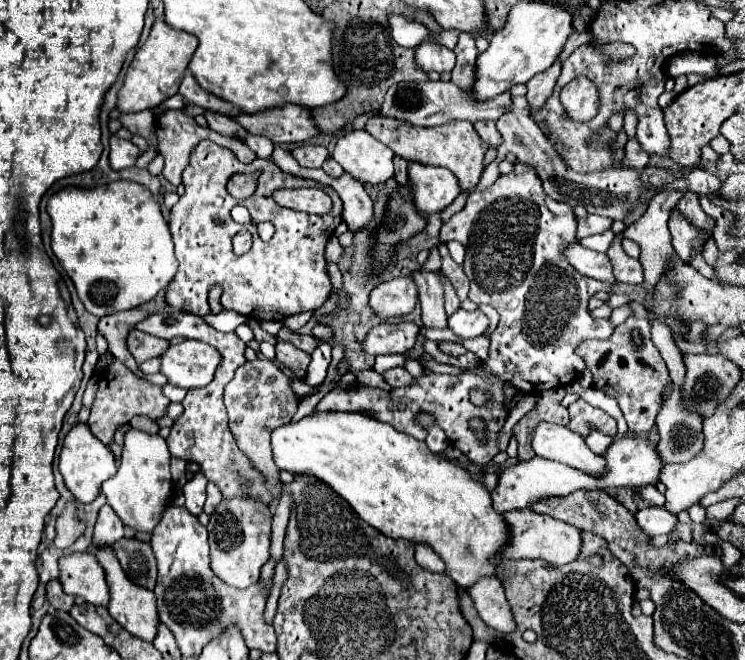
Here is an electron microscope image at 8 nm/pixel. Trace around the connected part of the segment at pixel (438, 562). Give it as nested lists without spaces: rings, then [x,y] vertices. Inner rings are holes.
[[[414,543],[415,560],[423,567],[434,573],[445,573],[446,566],[443,560],[427,544]]]

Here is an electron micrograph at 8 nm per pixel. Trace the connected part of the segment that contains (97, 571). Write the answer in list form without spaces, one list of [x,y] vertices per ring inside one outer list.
[[[88,551],[60,557],[60,583],[64,593],[80,595],[92,605],[108,605],[108,587],[104,569]]]

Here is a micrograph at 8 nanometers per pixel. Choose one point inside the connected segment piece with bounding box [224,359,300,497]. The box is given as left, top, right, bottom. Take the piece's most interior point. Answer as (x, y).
(260, 398)

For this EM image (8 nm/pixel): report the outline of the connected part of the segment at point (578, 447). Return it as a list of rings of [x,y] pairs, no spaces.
[[[544,421],[532,429],[532,449],[538,457],[566,463],[592,475],[600,475],[606,465],[604,457],[592,453],[580,435],[556,423]]]

